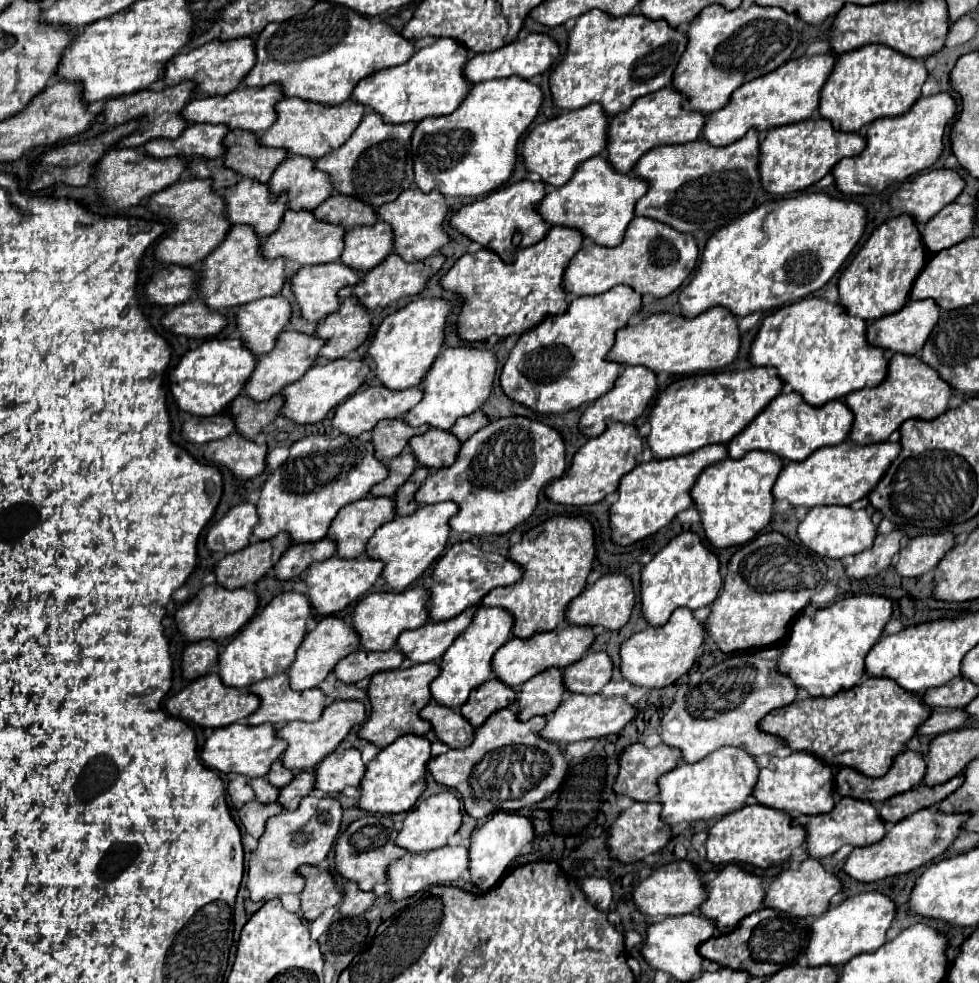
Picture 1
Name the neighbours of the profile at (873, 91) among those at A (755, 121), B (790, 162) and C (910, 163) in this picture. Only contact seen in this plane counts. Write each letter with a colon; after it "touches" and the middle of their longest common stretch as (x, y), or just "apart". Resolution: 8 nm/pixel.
A: touches (823, 85)
B: touches (834, 128)
C: touches (889, 116)

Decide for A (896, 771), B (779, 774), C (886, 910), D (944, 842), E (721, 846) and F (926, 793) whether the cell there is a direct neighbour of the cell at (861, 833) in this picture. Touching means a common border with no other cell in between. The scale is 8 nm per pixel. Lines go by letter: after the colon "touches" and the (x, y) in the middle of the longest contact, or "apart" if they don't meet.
A: touches (856, 798)
B: touches (817, 814)
C: apart
D: touches (874, 842)
E: touches (802, 827)
F: touches (879, 816)

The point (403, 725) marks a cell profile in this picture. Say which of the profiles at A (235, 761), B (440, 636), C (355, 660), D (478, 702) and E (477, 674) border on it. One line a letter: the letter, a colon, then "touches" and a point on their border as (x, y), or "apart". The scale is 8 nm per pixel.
A: apart
B: touches (422, 663)
C: touches (389, 669)
D: apart
E: touches (432, 680)

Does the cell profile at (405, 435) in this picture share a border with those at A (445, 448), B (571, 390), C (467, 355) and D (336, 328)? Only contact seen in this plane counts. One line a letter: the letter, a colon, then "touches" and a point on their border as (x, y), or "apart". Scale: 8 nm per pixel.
A: touches (412, 438)
B: apart
C: touches (409, 425)
D: apart

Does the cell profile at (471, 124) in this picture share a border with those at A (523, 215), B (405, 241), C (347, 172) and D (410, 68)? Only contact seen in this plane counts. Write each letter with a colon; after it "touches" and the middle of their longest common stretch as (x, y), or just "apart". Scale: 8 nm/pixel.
A: touches (489, 193)
B: touches (431, 191)
C: touches (413, 157)
D: touches (450, 112)

